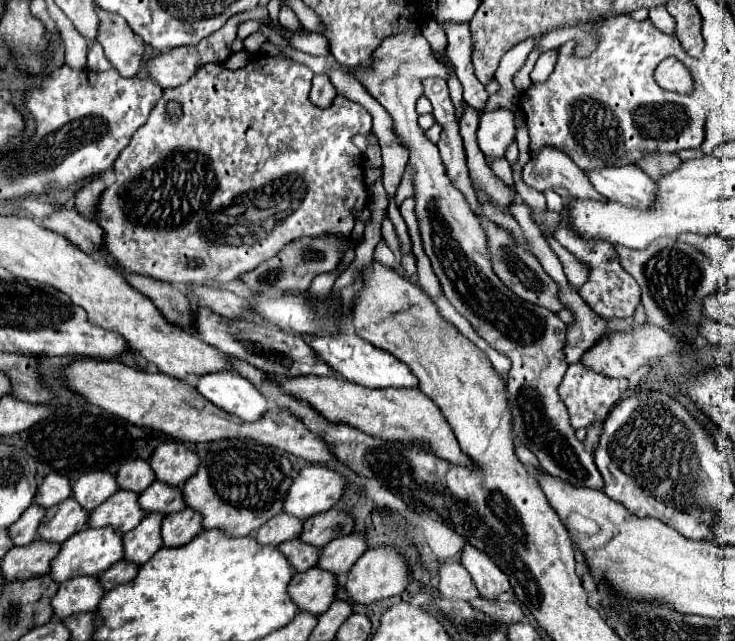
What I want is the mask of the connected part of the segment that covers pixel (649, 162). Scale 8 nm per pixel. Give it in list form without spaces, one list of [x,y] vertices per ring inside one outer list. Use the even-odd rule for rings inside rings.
[[[652,154],[652,158],[644,158],[644,162],[640,162],[640,168],[652,178],[652,180],[660,180],[662,172],[672,172],[680,168],[680,158],[676,154]]]

